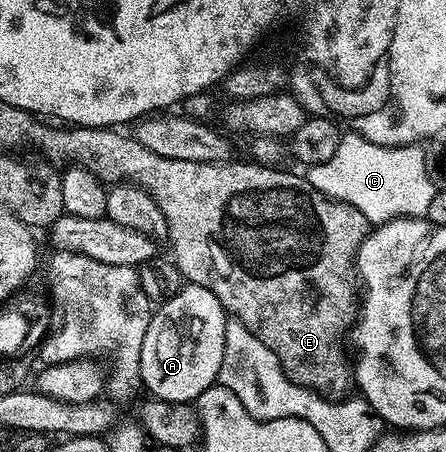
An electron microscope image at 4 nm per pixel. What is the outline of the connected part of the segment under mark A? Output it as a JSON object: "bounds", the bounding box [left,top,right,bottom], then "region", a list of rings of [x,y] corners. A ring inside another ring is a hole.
{"bounds":[140,282,228,404],"region":[[[186,282],[173,298],[166,301],[151,315],[148,334],[144,334],[144,346],[140,350],[141,387],[150,391],[156,400],[173,404],[189,404],[197,401],[208,386],[212,386],[220,374],[220,362],[224,362],[224,334],[228,313],[222,307],[220,298],[204,286]]]}

